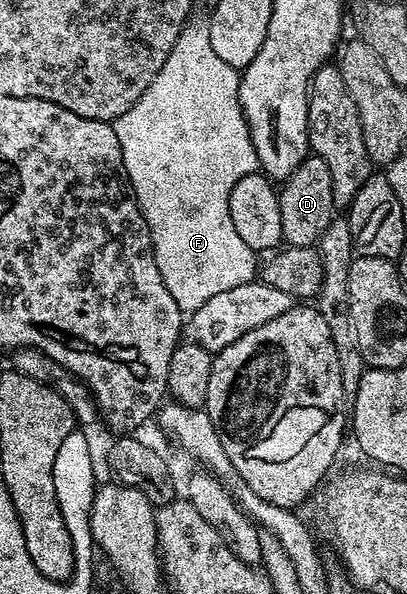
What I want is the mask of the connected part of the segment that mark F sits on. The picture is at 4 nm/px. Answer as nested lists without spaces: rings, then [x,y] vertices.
[[[190,17],[179,32],[167,64],[159,68],[147,92],[112,123],[115,136],[119,136],[129,184],[151,232],[155,264],[163,276],[163,284],[167,284],[167,292],[171,292],[183,312],[198,310],[211,296],[254,281],[259,270],[258,255],[235,232],[229,207],[235,184],[259,170],[255,144],[239,100],[241,75],[231,64],[223,64],[215,48],[211,48],[208,21],[197,17]]]

